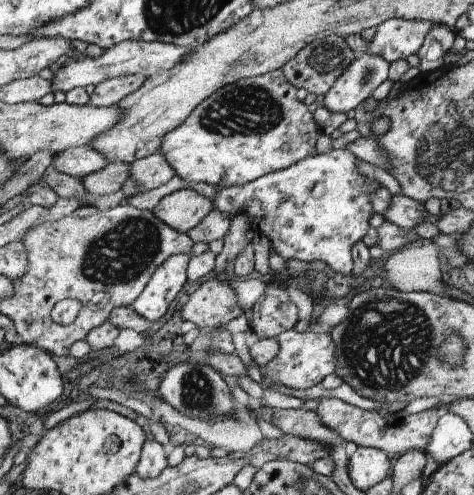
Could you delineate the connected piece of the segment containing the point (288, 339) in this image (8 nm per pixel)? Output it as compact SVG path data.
M289 329L276 336L279 354L264 366L262 384L265 386L285 386L295 390L307 390L319 384L325 376L334 372L335 342L329 333L313 333L312 330L298 332Z

